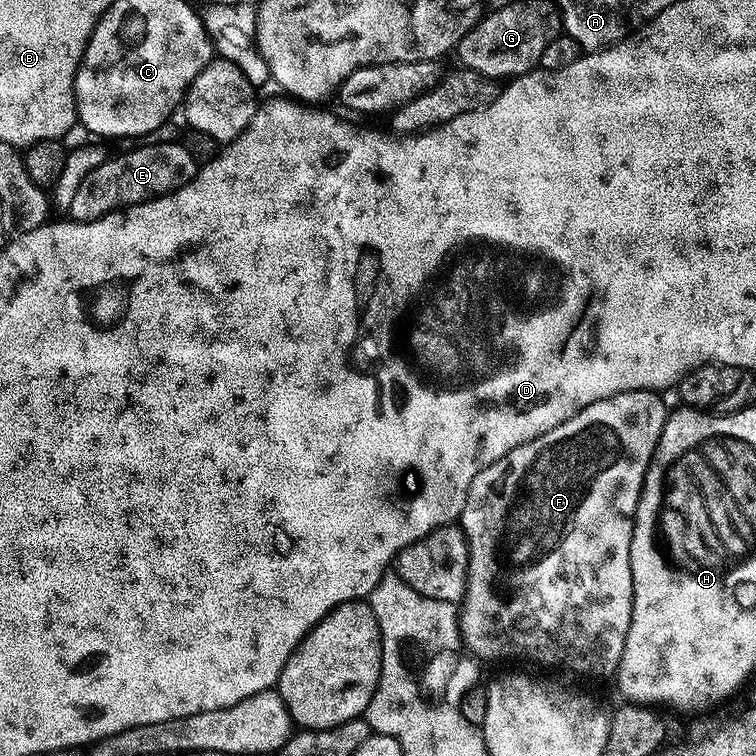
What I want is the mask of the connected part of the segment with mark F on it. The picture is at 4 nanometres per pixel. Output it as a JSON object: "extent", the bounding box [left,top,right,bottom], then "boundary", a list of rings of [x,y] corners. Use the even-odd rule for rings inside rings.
{"extent":[458,390,670,677],"boundary":[[[646,390],[619,392],[610,398],[602,398],[602,402],[586,406],[581,412],[574,414],[574,418],[562,422],[562,426],[554,426],[554,430],[510,450],[501,460],[486,466],[486,470],[482,470],[474,478],[474,482],[470,482],[470,490],[466,494],[458,521],[458,527],[468,544],[468,579],[464,583],[464,595],[458,604],[458,625],[463,647],[477,661],[529,660],[532,664],[561,664],[580,676],[615,677],[632,621],[632,519],[636,516],[646,470],[668,420],[670,408],[669,405],[664,405],[664,398],[659,392]]]}

